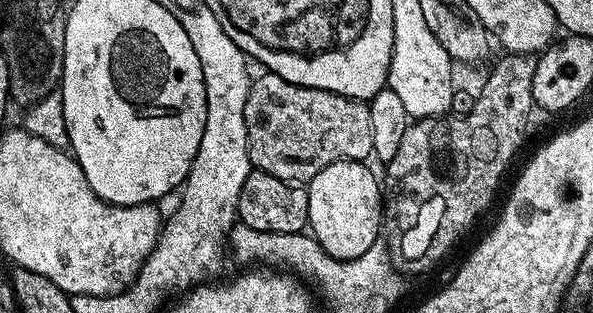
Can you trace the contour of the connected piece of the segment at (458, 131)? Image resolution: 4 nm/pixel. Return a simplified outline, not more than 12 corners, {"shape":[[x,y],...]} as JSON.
{"shape":[[506,53],[471,112],[410,121],[383,238],[429,270],[484,212],[535,110]]}

